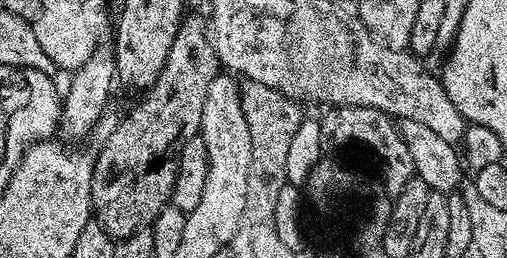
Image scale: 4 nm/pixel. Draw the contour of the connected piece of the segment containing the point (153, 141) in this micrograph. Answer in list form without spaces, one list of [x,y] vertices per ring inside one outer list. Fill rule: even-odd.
[[[201,17],[184,19],[179,25],[179,31],[174,33],[170,45],[169,58],[165,58],[165,66],[157,82],[146,91],[144,96],[147,97],[112,130],[111,137],[104,142],[103,149],[99,152],[99,160],[97,156],[93,164],[91,174],[93,212],[97,217],[97,223],[115,242],[129,238],[129,234],[150,226],[157,218],[157,214],[161,214],[161,210],[168,207],[175,181],[173,165],[179,159],[181,146],[185,146],[189,138],[200,135],[201,114],[205,110],[205,94],[209,94],[209,82],[213,82],[213,78],[221,72],[216,45],[209,35],[208,25],[207,28],[203,25]]]

